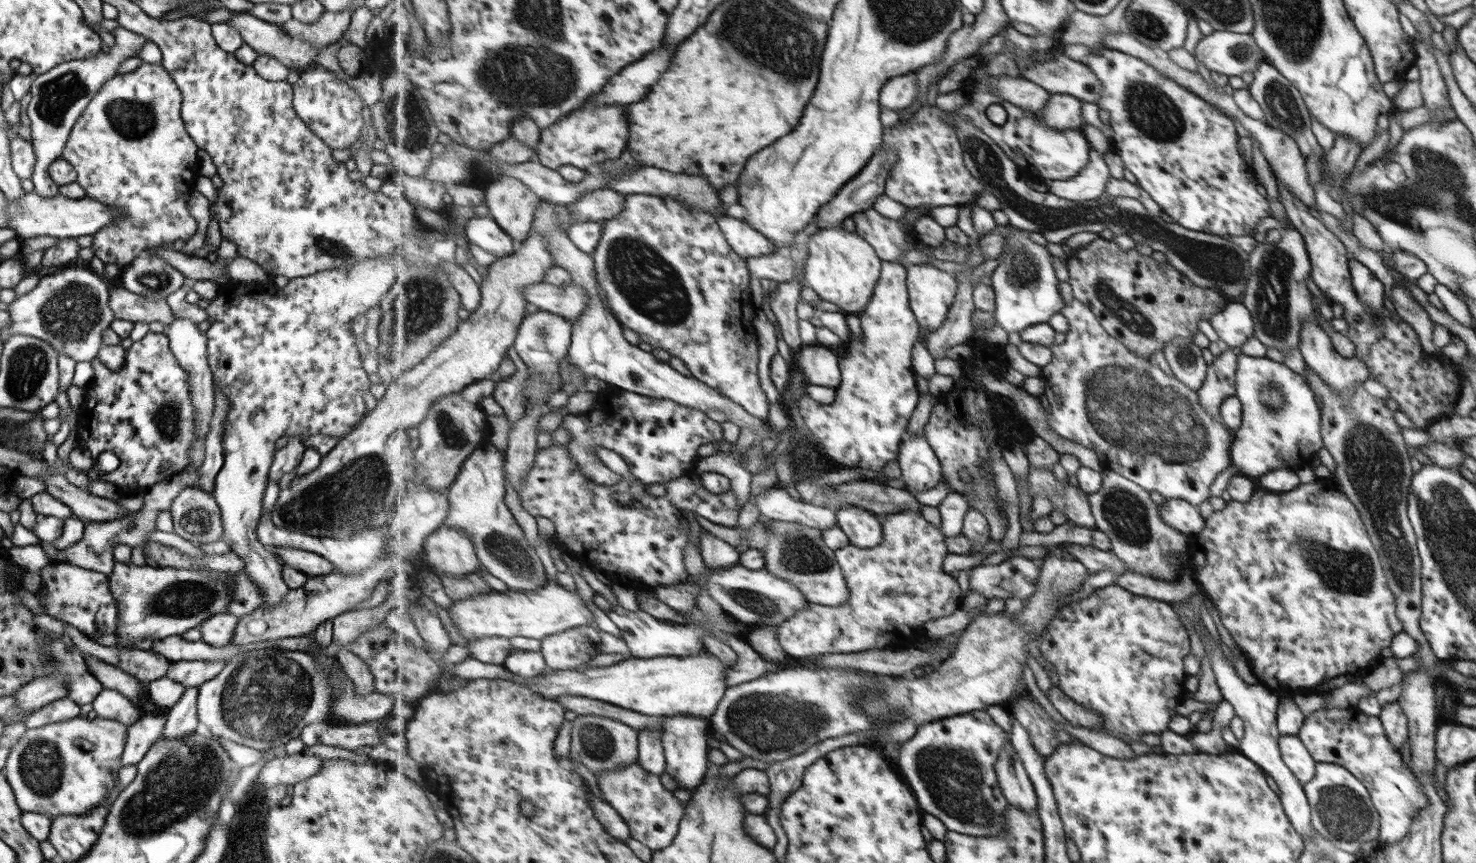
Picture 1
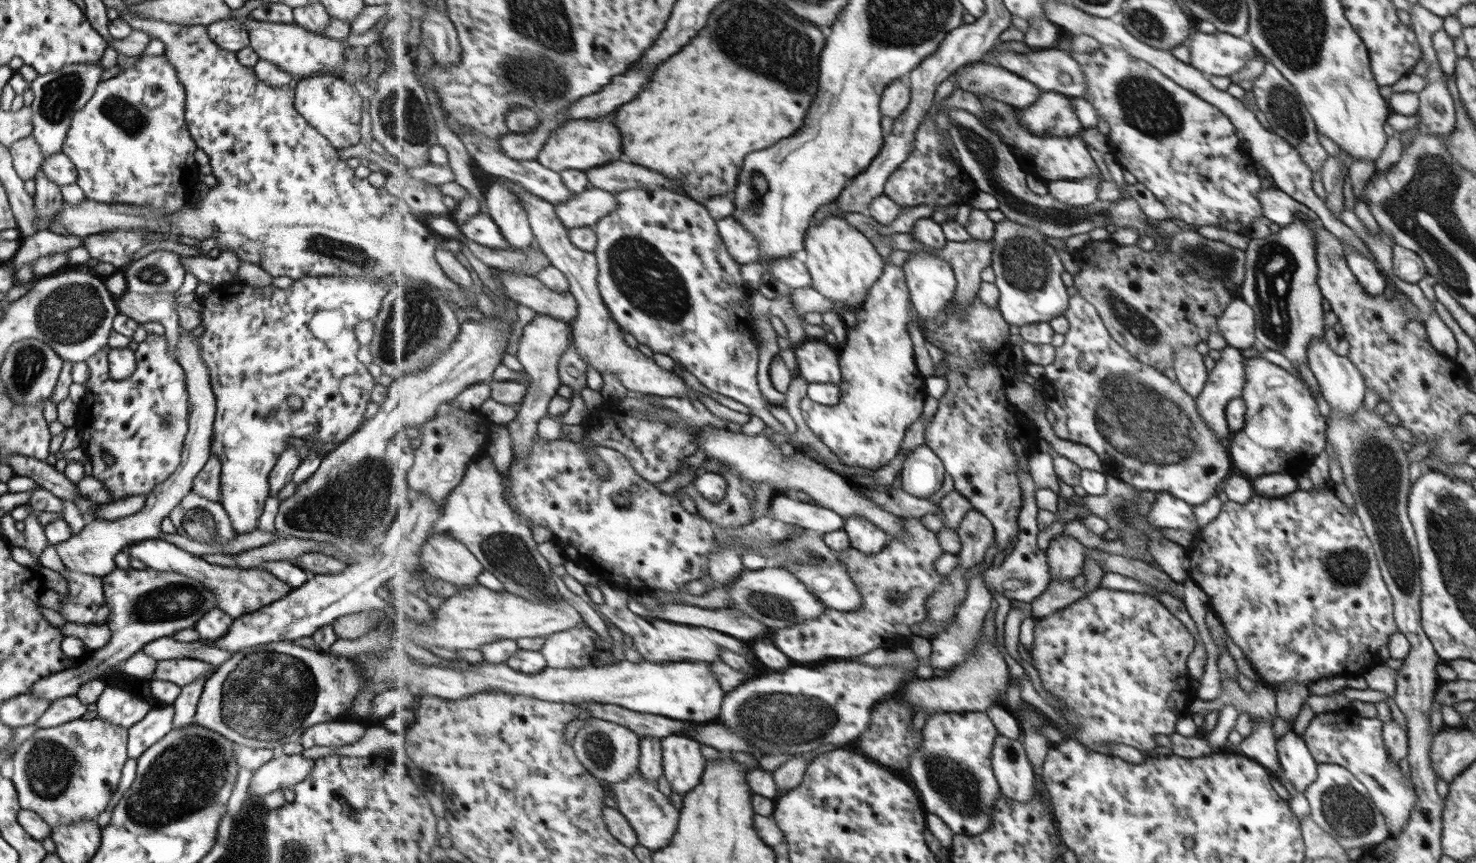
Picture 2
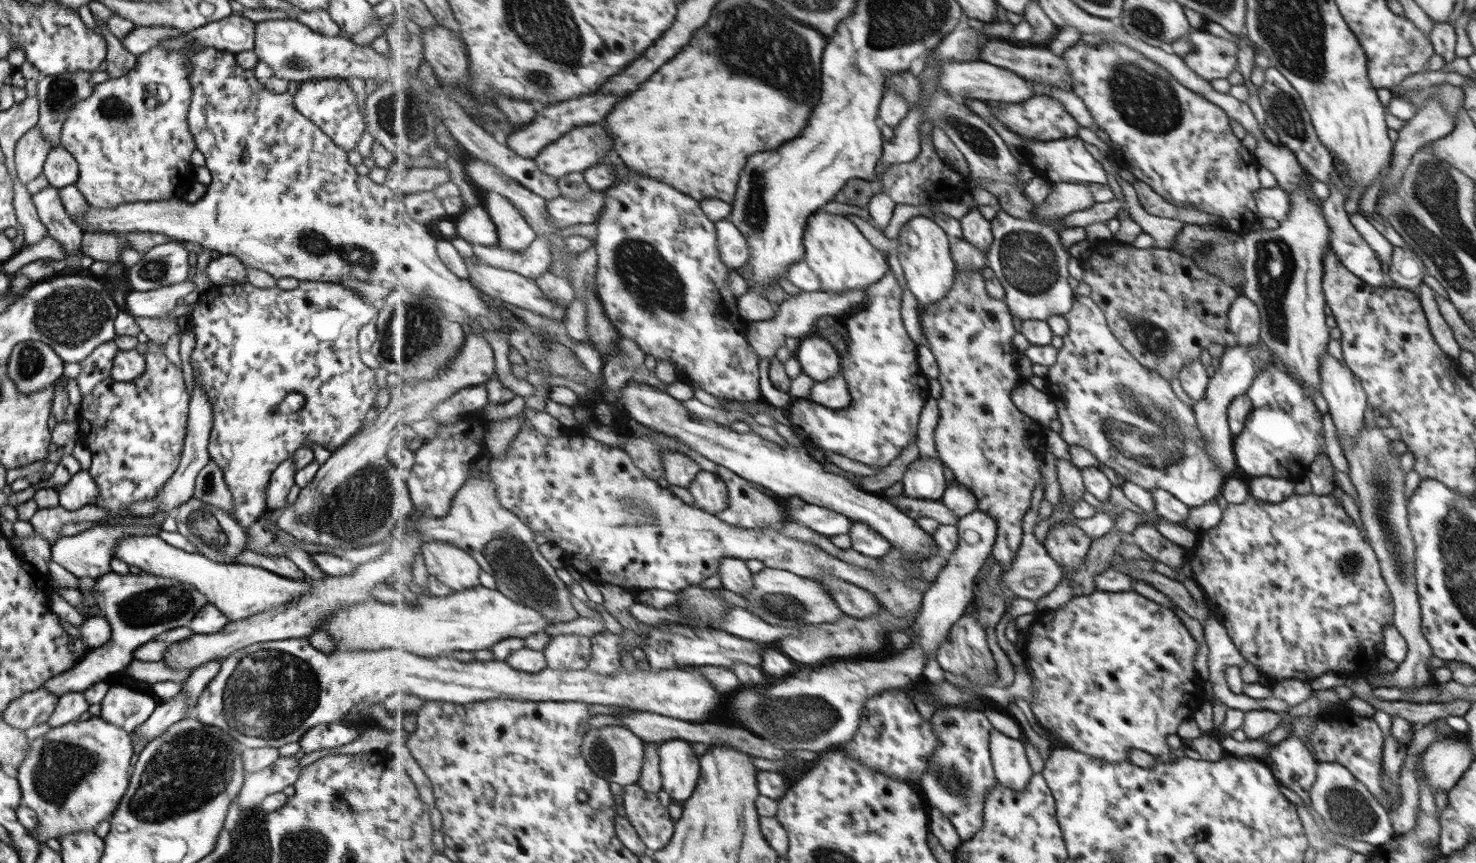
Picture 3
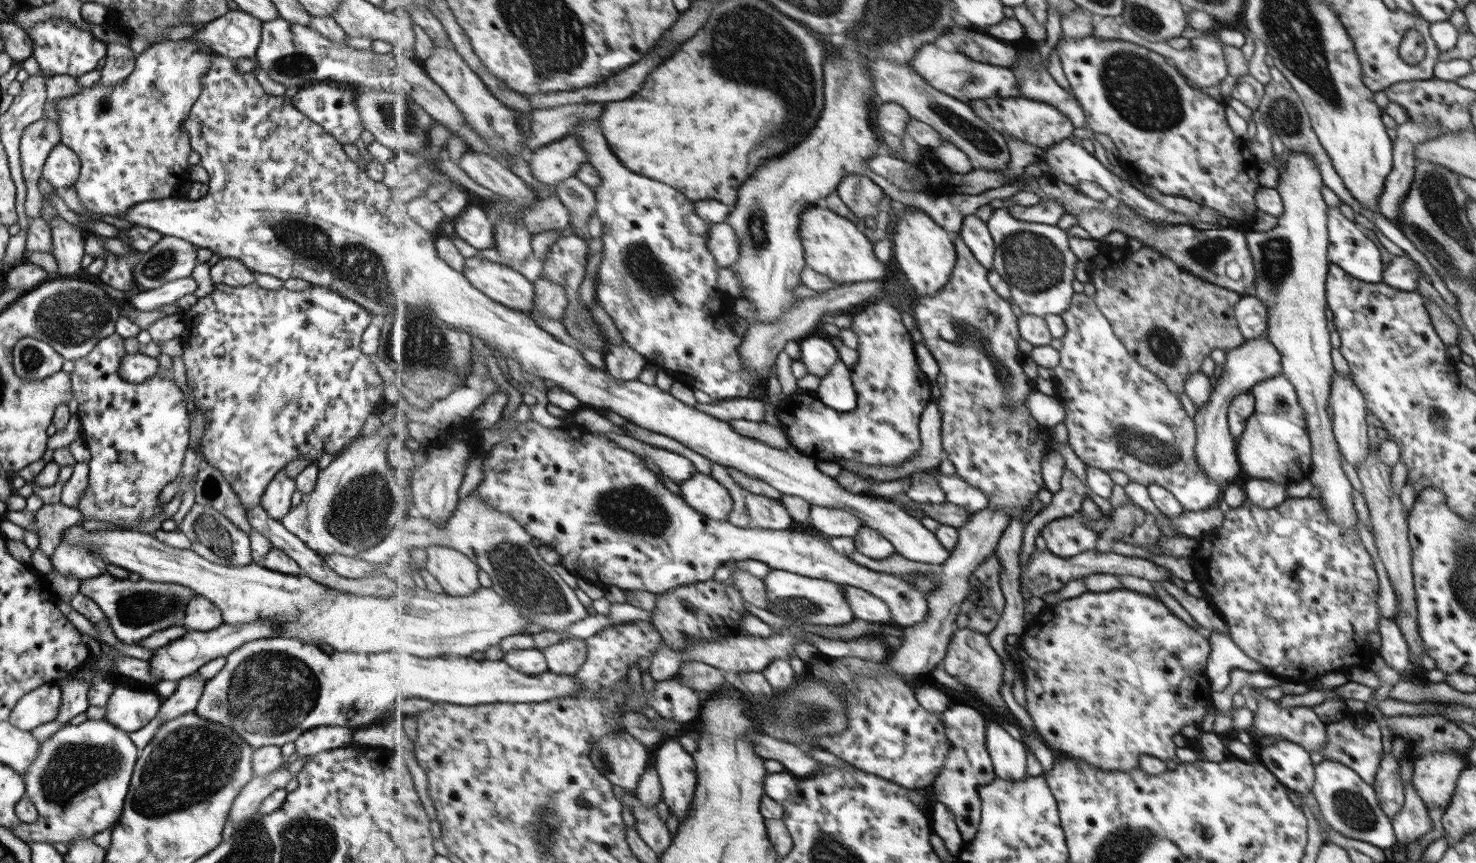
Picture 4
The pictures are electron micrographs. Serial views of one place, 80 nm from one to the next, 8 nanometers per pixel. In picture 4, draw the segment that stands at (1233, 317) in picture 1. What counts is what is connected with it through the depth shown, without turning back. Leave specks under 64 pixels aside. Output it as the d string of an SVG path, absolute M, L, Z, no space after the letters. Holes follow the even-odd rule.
M1243 295L1234 307L1234 316L1244 340L1257 338L1265 332L1266 308L1257 297Z

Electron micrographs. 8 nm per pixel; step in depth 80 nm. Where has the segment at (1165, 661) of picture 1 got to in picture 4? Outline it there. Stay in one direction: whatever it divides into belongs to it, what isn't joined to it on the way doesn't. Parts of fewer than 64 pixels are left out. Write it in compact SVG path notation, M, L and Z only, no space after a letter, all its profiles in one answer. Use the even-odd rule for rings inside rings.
M1123 588L1110 592L1085 592L1080 596L1061 600L1056 605L1046 604L1039 614L1033 616L1025 631L1025 636L1021 638L1022 648L1028 656L1027 660L1020 664L1028 679L1025 709L1034 722L1035 732L1049 749L1054 750L1054 754L1070 755L1071 758L1084 760L1087 764L1101 770L1120 770L1121 772L1138 768L1139 757L1144 754L1162 761L1176 760L1176 746L1173 744L1172 736L1180 734L1184 726L1199 728L1199 723L1209 708L1209 706L1181 706L1181 704L1209 704L1209 690L1207 690L1209 684L1203 672L1210 652L1208 640L1201 638L1197 630L1187 628L1185 622L1173 616L1159 599Z

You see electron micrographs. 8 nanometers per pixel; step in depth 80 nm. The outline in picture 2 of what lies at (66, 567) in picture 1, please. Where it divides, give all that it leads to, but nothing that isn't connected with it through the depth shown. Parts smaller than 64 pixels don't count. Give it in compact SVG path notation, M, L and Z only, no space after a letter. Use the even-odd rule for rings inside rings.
M65 568L59 574L67 583L67 595L59 595L59 613L64 620L75 624L106 624L108 607L103 599L103 583L100 577L72 572Z

